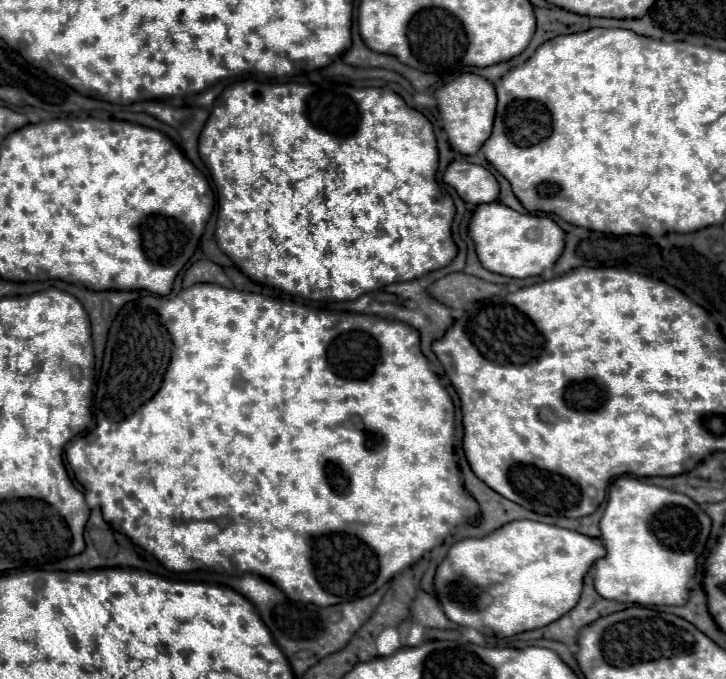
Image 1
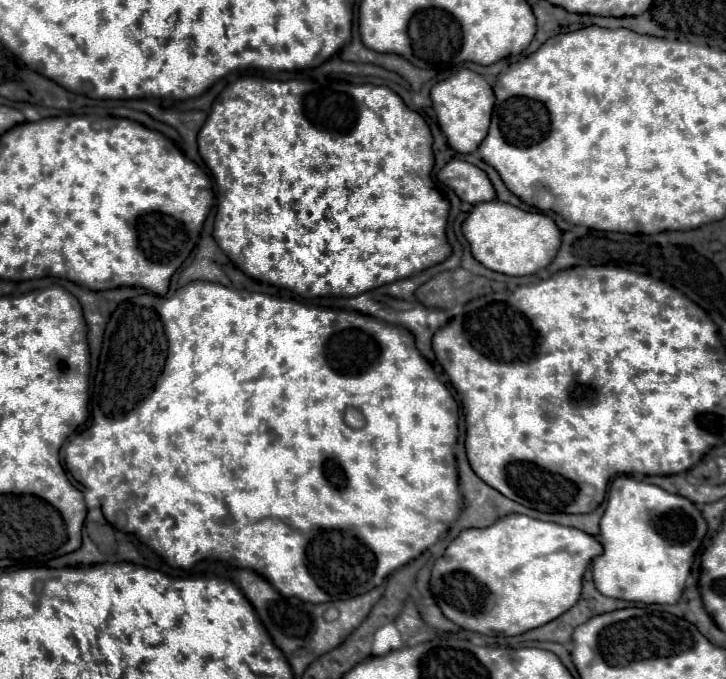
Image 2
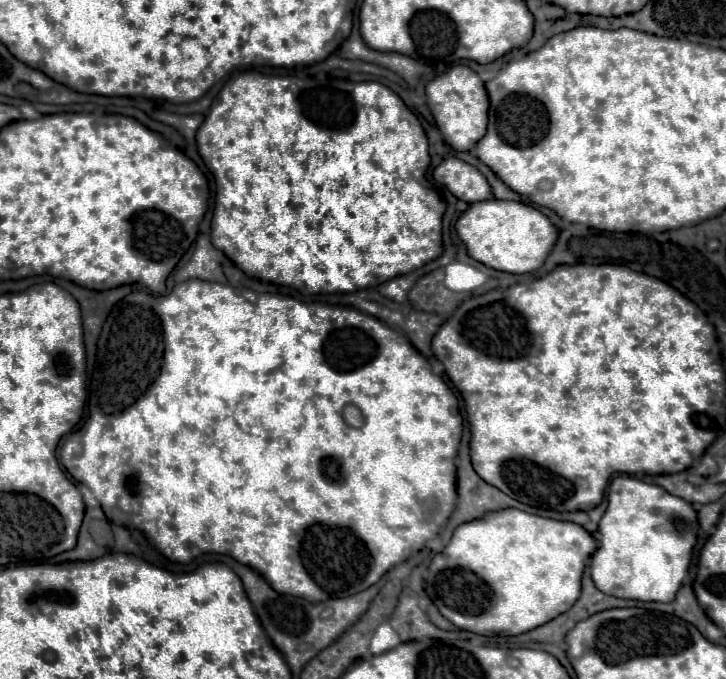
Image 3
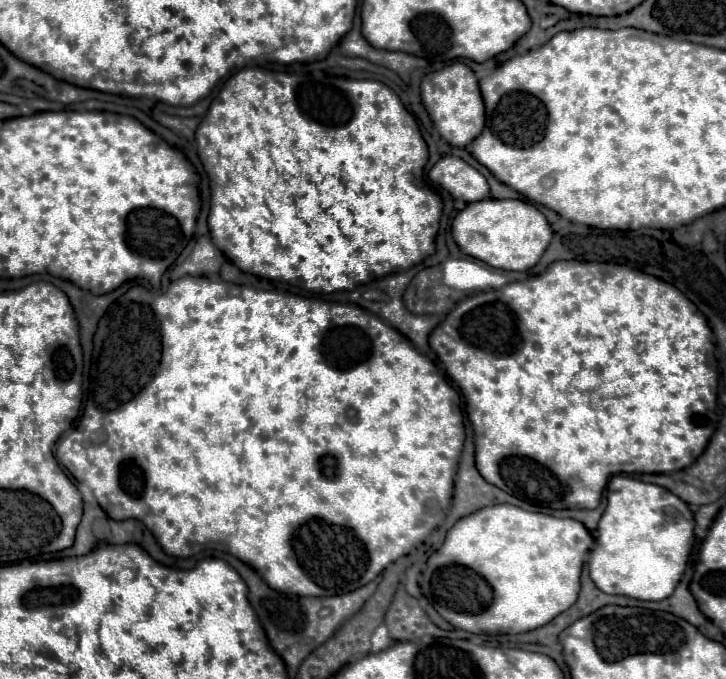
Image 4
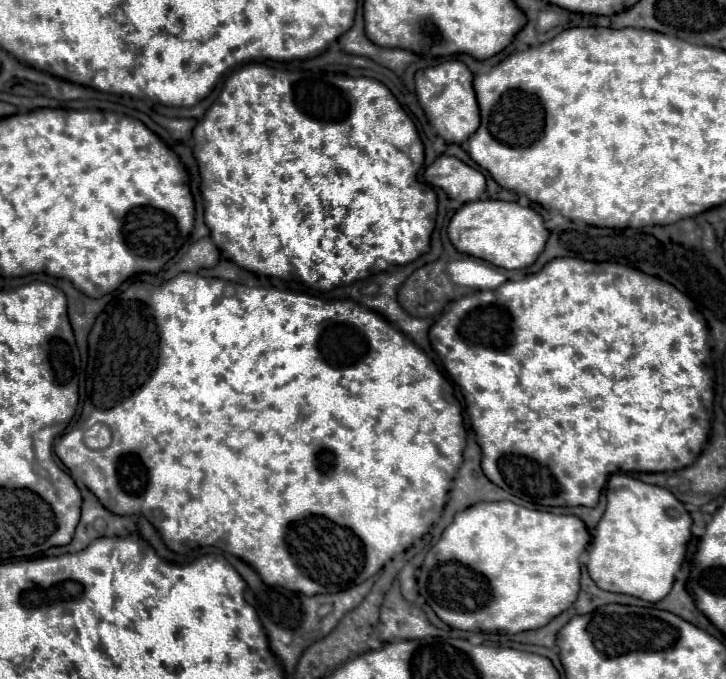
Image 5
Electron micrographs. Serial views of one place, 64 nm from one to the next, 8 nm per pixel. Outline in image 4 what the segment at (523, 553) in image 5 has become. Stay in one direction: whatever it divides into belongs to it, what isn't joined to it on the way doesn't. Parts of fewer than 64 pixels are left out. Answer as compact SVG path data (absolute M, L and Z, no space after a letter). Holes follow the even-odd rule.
M512 504L480 508L462 516L446 534L444 544L428 558L422 576L422 594L436 612L454 628L484 634L520 634L548 624L568 610L580 592L582 558L594 544L592 534L582 522L528 512Z

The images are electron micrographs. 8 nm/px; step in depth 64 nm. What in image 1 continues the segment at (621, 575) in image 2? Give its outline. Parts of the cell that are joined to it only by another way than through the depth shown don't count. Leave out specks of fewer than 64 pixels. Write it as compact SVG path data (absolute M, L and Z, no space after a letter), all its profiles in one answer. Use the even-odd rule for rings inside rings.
M616 478L600 532L606 548L606 556L594 562L594 588L600 596L642 606L682 606L688 600L686 584L710 534L710 518L694 500L636 478Z

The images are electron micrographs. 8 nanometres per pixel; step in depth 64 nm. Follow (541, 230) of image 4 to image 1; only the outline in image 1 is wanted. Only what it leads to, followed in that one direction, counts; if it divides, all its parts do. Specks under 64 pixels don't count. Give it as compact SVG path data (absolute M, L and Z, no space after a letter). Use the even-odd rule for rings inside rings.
M502 202L480 204L472 214L468 234L476 244L482 266L510 278L538 276L544 268L552 268L564 250L564 230L552 218L520 214Z

